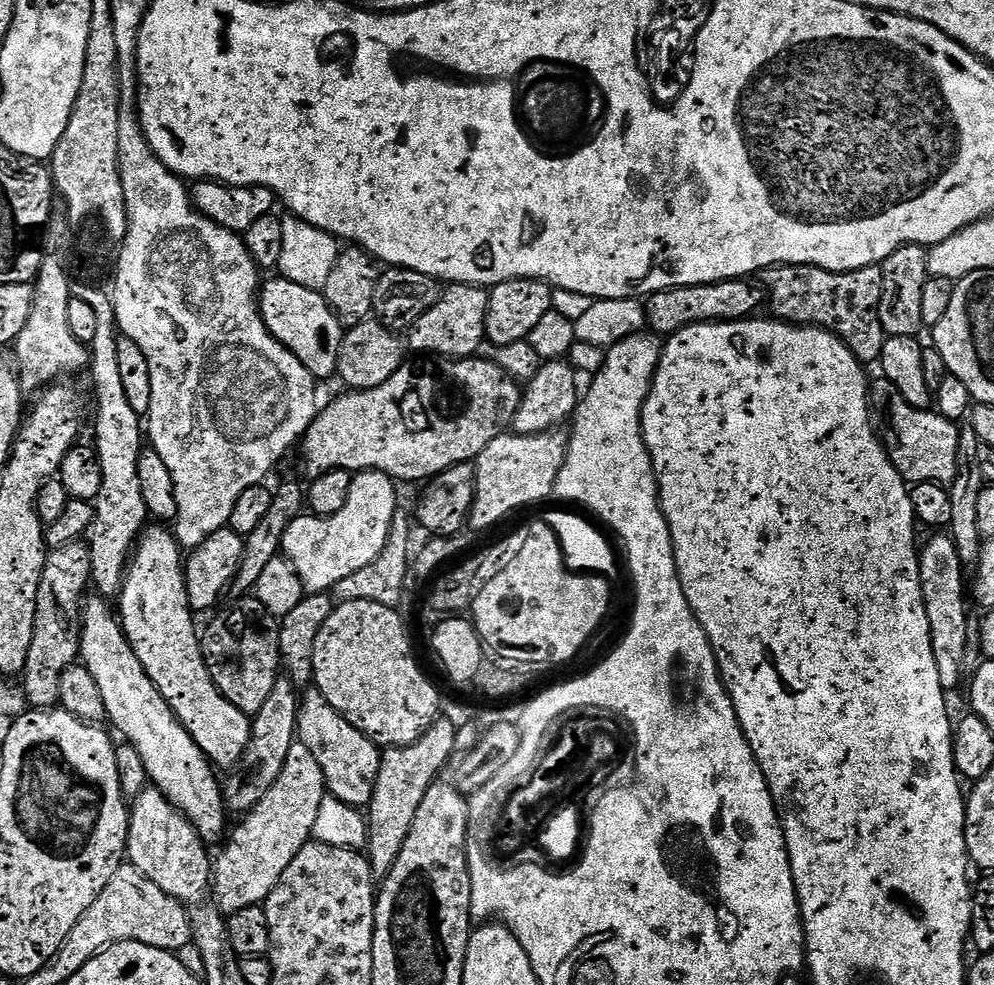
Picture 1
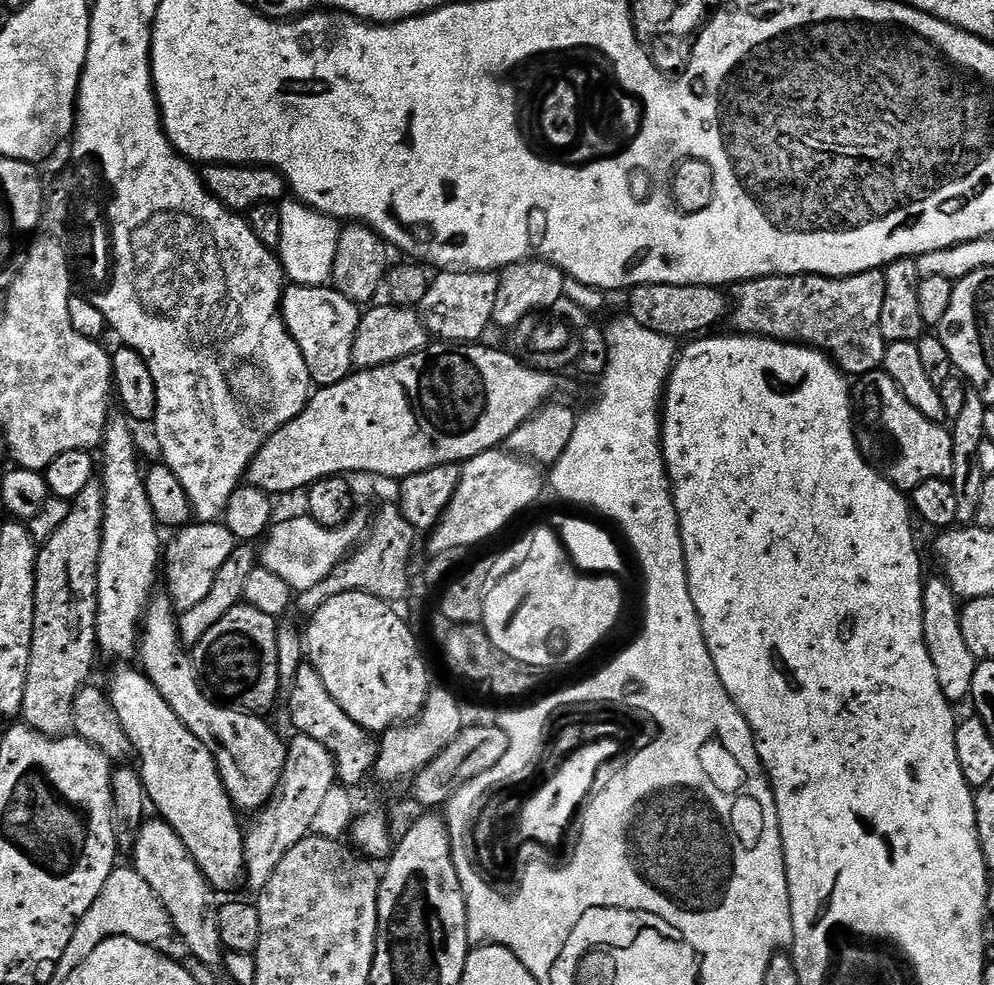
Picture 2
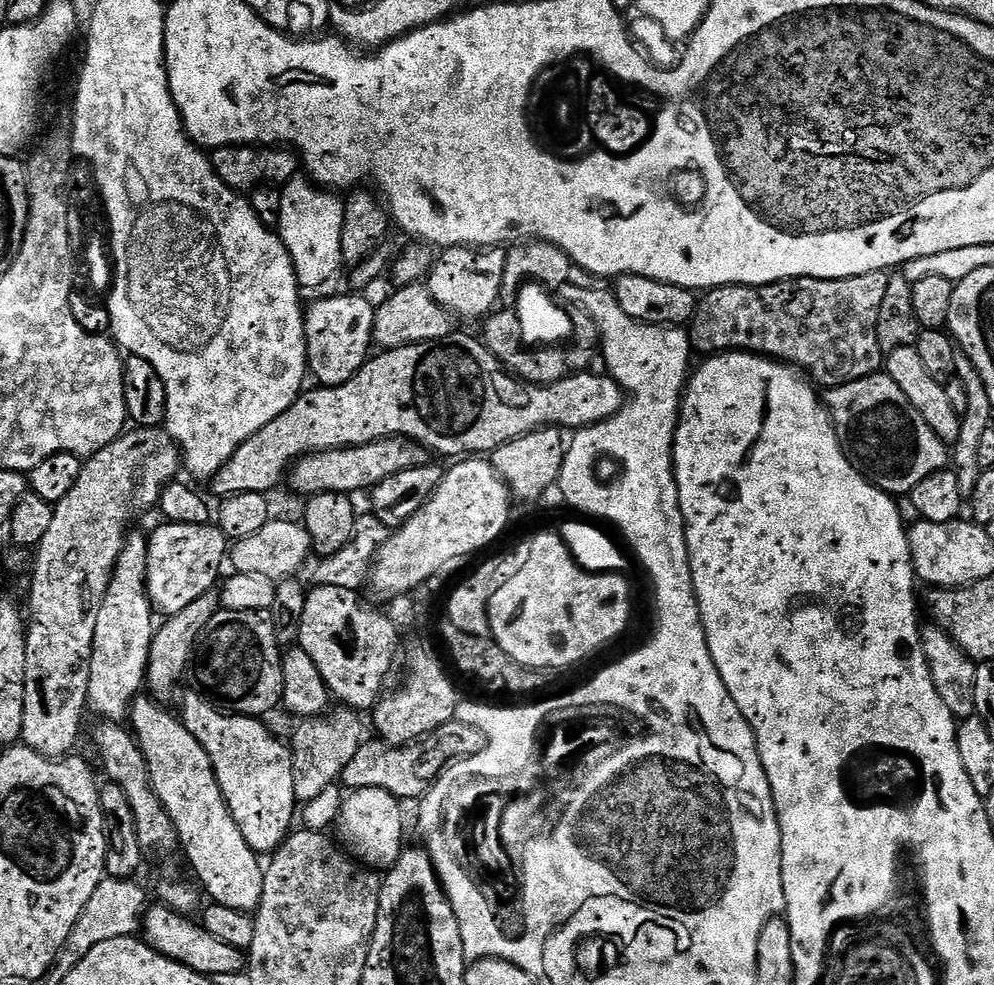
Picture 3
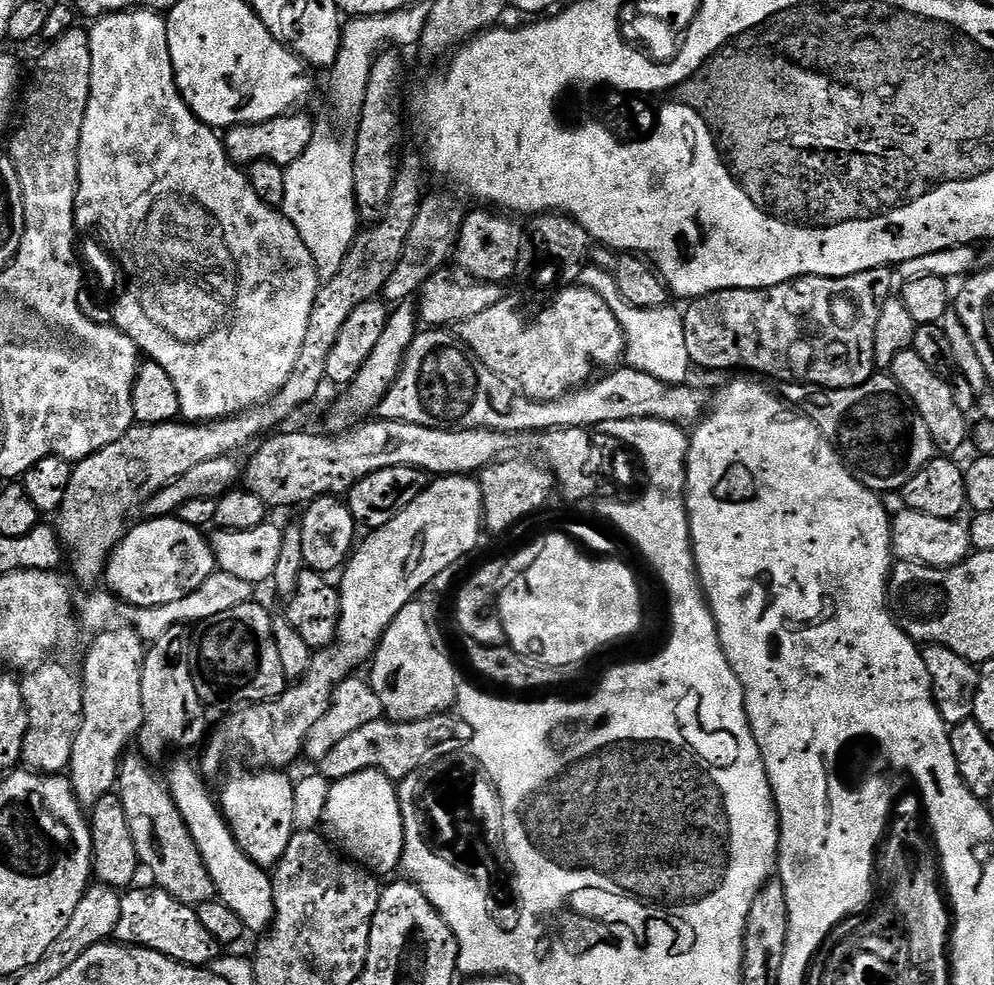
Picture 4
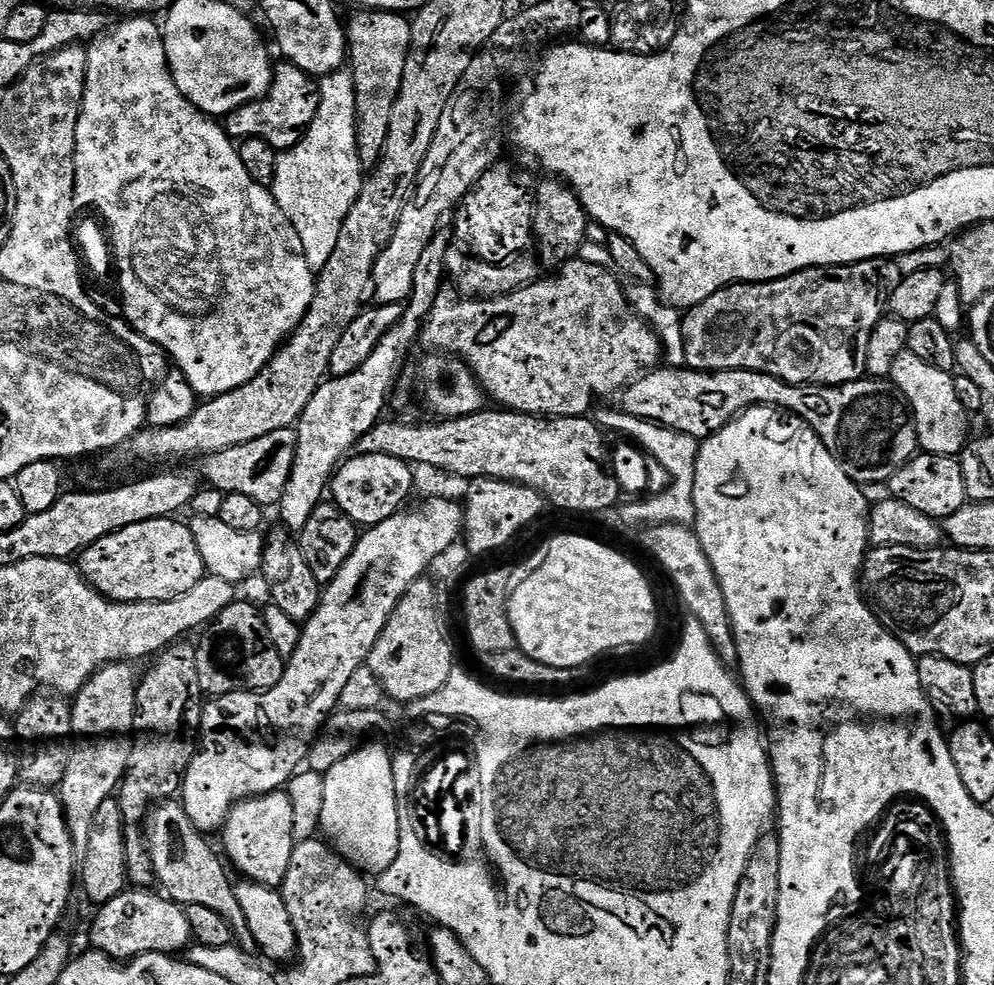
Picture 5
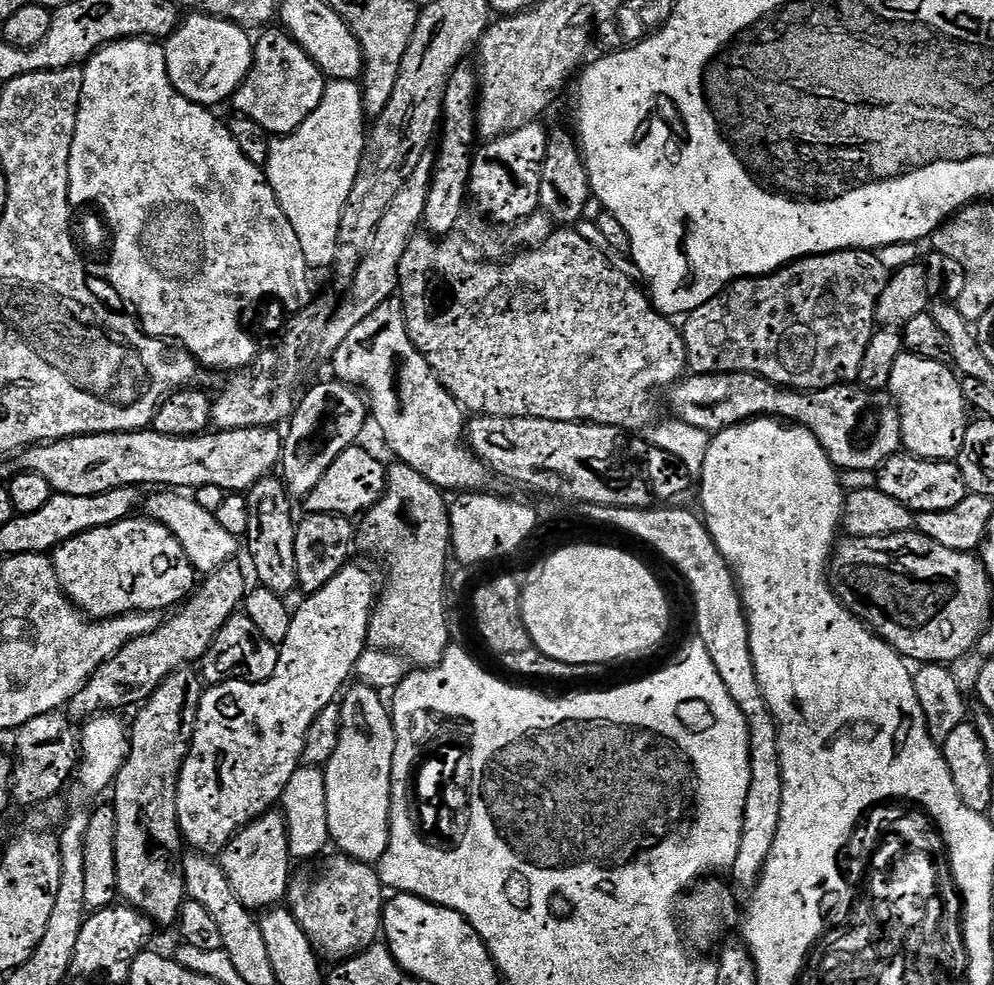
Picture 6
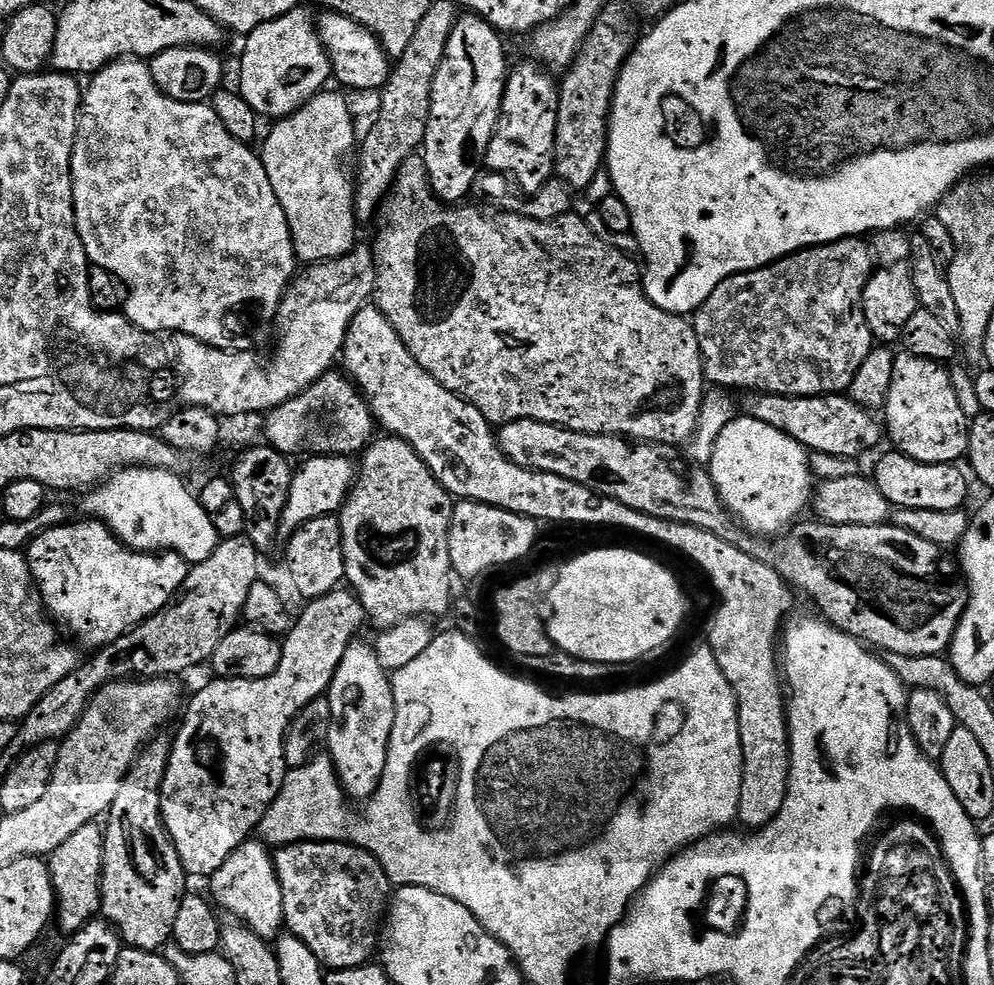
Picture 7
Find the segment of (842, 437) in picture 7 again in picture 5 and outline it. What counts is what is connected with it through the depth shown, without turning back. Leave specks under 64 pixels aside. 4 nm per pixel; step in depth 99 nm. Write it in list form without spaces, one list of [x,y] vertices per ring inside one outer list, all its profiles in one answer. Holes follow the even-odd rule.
[[[660,366],[632,381],[622,393],[623,411],[703,442],[749,408],[774,408],[802,418],[857,484],[886,483],[917,455],[920,443],[908,400],[888,378],[849,384],[787,384],[754,370],[696,372],[687,366]]]

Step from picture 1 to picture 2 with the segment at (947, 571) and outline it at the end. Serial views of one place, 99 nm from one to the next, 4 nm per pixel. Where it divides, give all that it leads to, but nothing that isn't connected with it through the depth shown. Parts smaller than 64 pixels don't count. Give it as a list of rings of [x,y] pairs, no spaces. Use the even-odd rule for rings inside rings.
[[[943,577],[925,581],[922,626],[926,650],[930,654],[930,662],[934,662],[934,674],[938,674],[938,686],[942,686],[942,694],[953,706],[959,706],[963,700],[965,703],[972,694],[978,661],[970,646],[966,646],[966,634],[962,634],[958,597]]]

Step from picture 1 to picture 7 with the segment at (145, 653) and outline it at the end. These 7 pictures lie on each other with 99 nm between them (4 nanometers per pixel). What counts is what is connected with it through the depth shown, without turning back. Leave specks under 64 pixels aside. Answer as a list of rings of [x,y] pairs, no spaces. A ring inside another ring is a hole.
[[[259,838],[245,840],[238,850],[222,862],[219,870],[210,877],[212,884],[211,899],[221,913],[229,912],[244,927],[249,928],[255,936],[272,942],[285,931],[284,895],[278,882],[276,862],[269,845]]]

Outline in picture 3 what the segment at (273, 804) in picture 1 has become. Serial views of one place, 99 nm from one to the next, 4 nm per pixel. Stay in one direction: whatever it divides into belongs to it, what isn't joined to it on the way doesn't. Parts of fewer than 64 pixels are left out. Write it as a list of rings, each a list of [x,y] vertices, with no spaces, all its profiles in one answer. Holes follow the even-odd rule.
[[[347,706],[336,707],[323,716],[301,719],[297,723],[300,725],[297,726],[296,733],[290,739],[297,801],[313,800],[322,790],[326,790],[326,786],[337,783],[346,762],[358,754],[366,739],[364,724],[360,721],[361,713]]]

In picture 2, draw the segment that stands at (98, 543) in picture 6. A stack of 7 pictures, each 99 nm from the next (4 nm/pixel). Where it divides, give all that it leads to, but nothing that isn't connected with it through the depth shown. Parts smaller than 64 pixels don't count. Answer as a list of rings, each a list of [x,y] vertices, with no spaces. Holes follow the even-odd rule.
[[[193,522],[175,533],[176,540],[167,541],[162,552],[162,584],[165,584],[166,595],[177,613],[191,610],[198,606],[206,594],[210,594],[210,586],[214,586],[214,578],[218,570],[222,570],[222,562],[230,558],[236,548],[237,540],[222,522]]]

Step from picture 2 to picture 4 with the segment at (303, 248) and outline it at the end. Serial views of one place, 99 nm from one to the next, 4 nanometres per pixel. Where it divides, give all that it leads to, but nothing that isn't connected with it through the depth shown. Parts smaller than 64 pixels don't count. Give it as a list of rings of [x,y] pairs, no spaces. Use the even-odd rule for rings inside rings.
[[[313,135],[306,154],[284,169],[286,198],[282,205],[283,215],[288,217],[294,230],[302,234],[302,242],[306,242],[306,250],[310,250],[310,258],[316,263],[316,275],[324,282],[334,278],[358,235],[352,145],[351,139]]]

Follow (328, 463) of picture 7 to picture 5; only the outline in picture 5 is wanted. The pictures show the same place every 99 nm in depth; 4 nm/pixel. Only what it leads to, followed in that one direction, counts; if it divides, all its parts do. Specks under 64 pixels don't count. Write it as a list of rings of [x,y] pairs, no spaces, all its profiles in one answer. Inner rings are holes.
[[[352,454],[347,457],[333,472],[330,481],[330,500],[341,508],[357,526],[371,526],[378,522],[386,522],[394,513],[401,511],[412,492],[413,465],[398,458],[390,458],[386,454]]]

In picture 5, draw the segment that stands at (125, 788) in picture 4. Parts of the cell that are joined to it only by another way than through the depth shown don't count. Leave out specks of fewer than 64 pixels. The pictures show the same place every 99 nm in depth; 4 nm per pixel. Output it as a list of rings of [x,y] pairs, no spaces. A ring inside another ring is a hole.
[[[161,802],[155,805],[148,813],[146,839],[156,884],[162,889],[163,895],[181,906],[210,906],[210,910],[220,914],[232,927],[235,943],[245,950],[251,949],[252,935],[246,926],[246,914],[242,914],[242,906],[238,906],[234,880],[228,877],[229,869],[221,853],[217,849],[216,853],[208,845],[209,837],[190,822],[183,803]]]

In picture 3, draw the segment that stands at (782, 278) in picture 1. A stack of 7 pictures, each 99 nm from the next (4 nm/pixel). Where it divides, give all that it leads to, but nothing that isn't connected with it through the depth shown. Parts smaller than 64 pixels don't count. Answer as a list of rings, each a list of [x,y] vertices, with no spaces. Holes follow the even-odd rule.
[[[883,271],[862,274],[854,278],[838,278],[837,280],[819,280],[818,278],[803,276],[797,280],[781,280],[779,284],[731,284],[725,288],[714,288],[705,291],[699,297],[696,312],[692,315],[690,327],[687,329],[688,338],[692,341],[692,347],[697,353],[755,352],[762,356],[771,356],[781,362],[787,362],[792,366],[799,366],[801,369],[809,368],[812,371],[810,373],[811,379],[817,385],[823,386],[825,389],[837,388],[840,384],[849,384],[858,378],[873,376],[876,372],[881,371],[886,356],[878,346],[878,310],[882,306],[883,296],[886,295],[888,278],[889,273]]]

